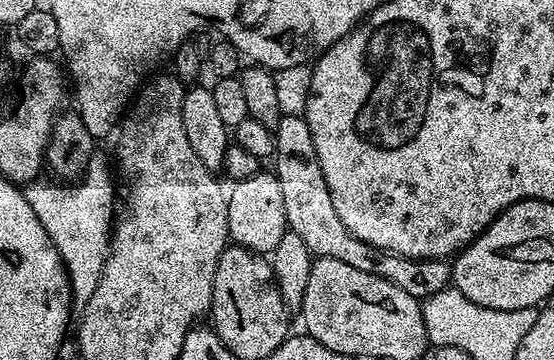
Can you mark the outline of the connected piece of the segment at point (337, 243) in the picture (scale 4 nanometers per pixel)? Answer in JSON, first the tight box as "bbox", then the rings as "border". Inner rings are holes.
{"bbox":[272,115,452,299],"border":[[[283,115],[273,131],[272,169],[280,179],[280,192],[284,194],[286,224],[289,232],[304,239],[308,251],[313,253],[315,258],[340,259],[340,263],[348,263],[348,267],[356,267],[356,271],[368,271],[368,275],[383,277],[388,283],[400,287],[400,291],[408,291],[408,295],[419,299],[436,295],[436,291],[451,288],[452,265],[449,260],[437,257],[417,261],[415,257],[383,253],[382,250],[356,239],[344,227],[344,223],[340,223],[340,215],[336,215],[336,207],[332,207],[332,195],[328,195],[328,183],[324,183],[324,175],[316,159],[312,131],[308,131],[305,116]]]}

